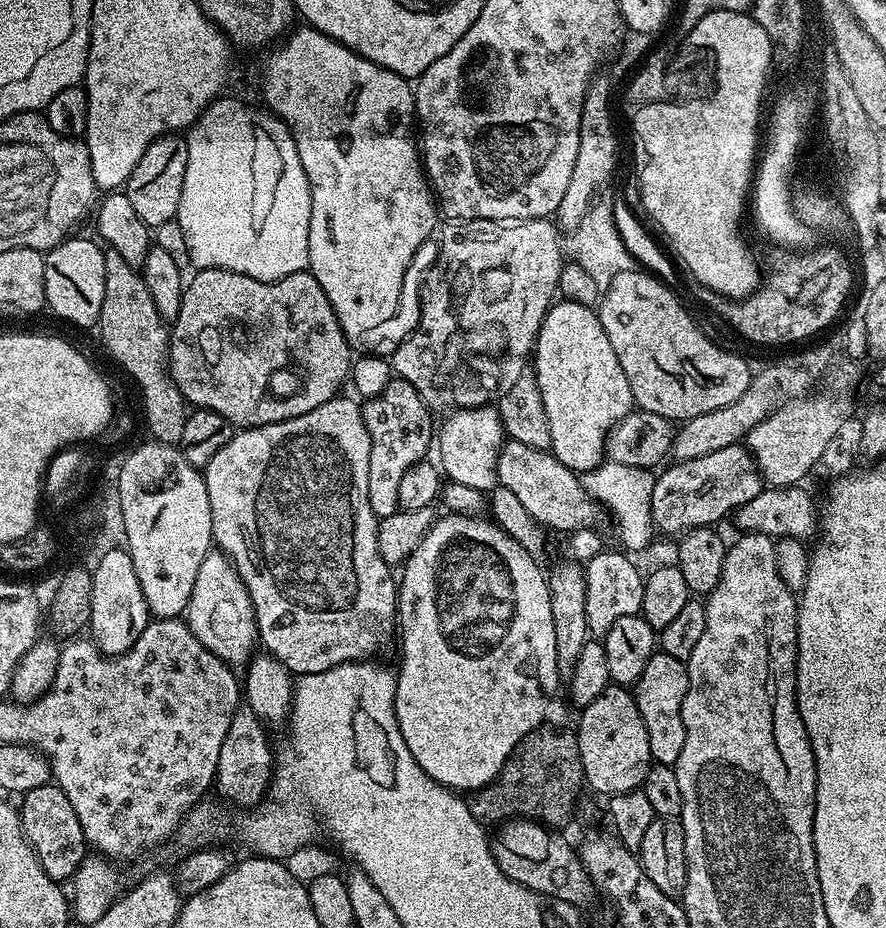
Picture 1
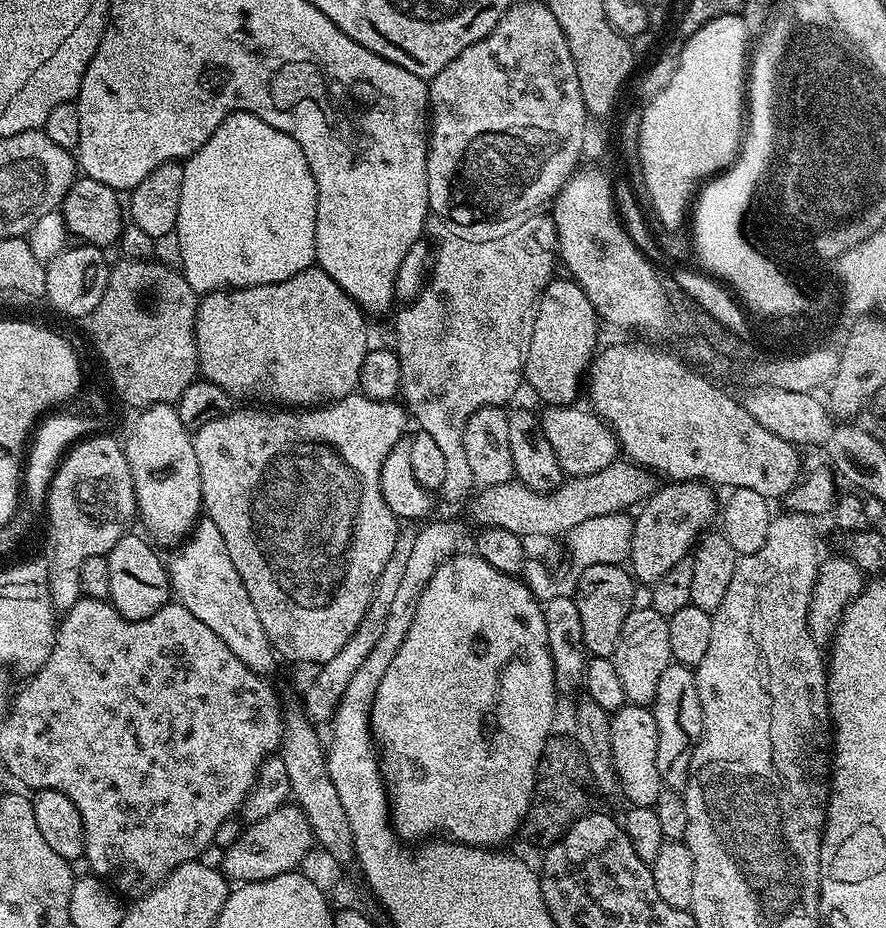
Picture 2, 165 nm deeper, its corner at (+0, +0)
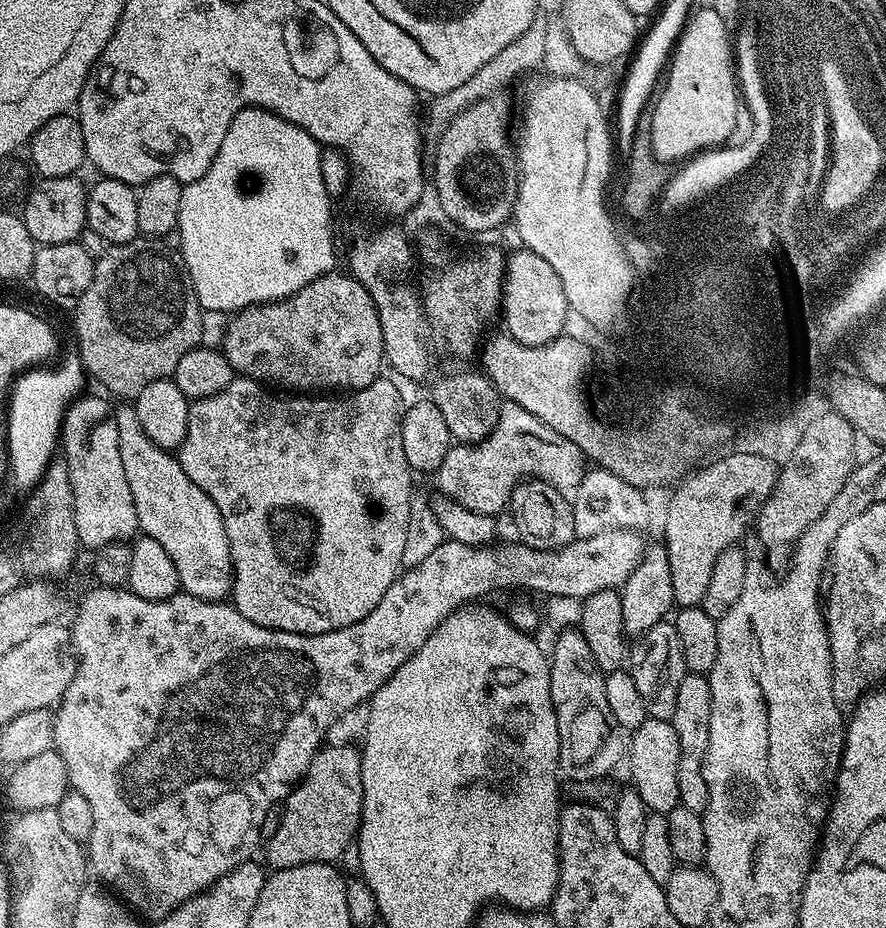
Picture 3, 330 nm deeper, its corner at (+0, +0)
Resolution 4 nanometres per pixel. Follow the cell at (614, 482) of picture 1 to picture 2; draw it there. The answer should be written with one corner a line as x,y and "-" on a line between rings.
612,513
587,519
566,534
570,556
570,567
567,570
558,574
549,573
542,561
530,558
525,561
522,579
541,603
548,603
558,597
573,597
582,570
592,565
623,565
628,560
630,542
633,541
633,526
633,519
627,513

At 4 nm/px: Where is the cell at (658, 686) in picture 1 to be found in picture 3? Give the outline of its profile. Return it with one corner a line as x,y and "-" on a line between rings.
685,674
682,686
678,686
678,703
671,718
674,734
678,734
678,794
680,804
686,810
703,813
708,808
706,778
702,778
702,766
706,758
706,746
710,742
710,682
704,674

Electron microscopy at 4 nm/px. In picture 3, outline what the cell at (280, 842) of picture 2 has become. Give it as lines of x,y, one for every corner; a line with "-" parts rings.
340,744
337,748
321,747
308,767
307,775
297,783
283,801
284,817
276,824
272,837
267,837
268,860
273,869
293,868
303,864
331,864
343,857
347,848
353,847
360,831
360,815
362,814
362,760
361,749
347,748

